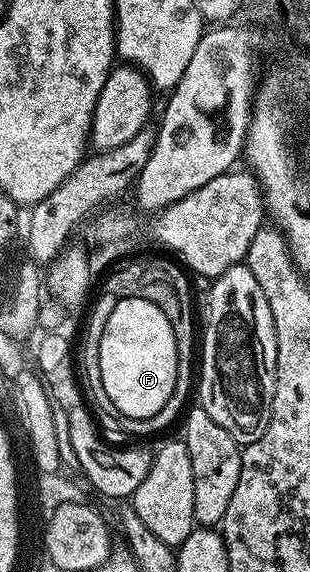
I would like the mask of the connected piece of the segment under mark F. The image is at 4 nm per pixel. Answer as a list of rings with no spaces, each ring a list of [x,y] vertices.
[[[136,297],[118,298],[116,307],[106,320],[99,344],[99,366],[101,367],[101,383],[105,387],[105,395],[117,407],[120,415],[129,415],[129,419],[149,419],[156,415],[169,403],[177,383],[177,339],[173,339],[173,327],[168,313],[161,311],[157,303],[149,303],[149,299]]]

